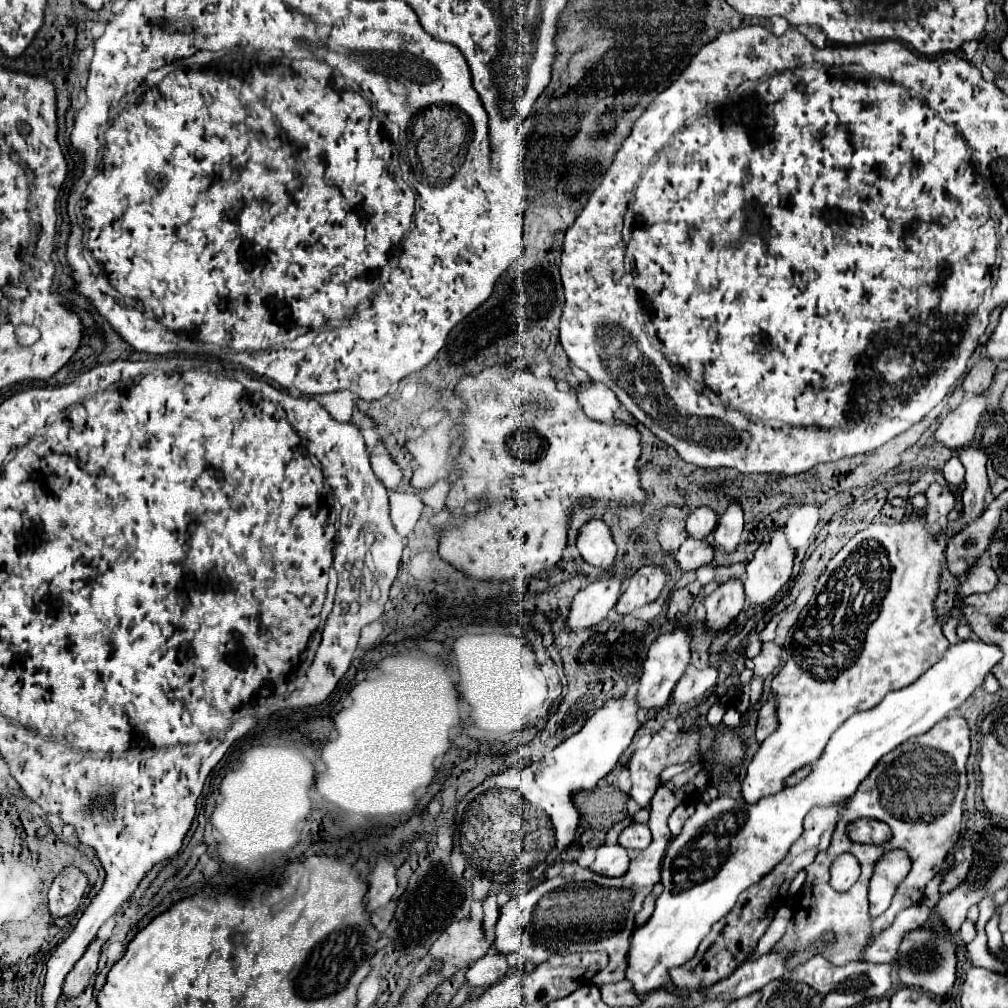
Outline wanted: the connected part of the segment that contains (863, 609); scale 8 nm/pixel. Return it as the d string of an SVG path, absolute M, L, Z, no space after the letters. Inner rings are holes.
M905 520L905 522L899 522L899 524L871 524L869 528L865 528L863 532L855 534L833 558L831 562L827 564L825 572L819 576L819 582L815 586L815 594L813 598L809 600L807 604L807 610L801 612L797 624L789 630L787 634L787 660L785 660L785 666L777 672L777 676L773 678L771 682L771 688L775 692L775 698L777 698L777 716L779 716L779 728L777 732L773 732L759 748L759 752L755 754L755 758L751 760L749 768L747 768L747 776L743 780L743 800L745 802L757 802L759 798L763 796L771 796L771 794L777 794L779 790L783 790L783 780L795 772L797 768L805 766L805 764L813 764L823 748L827 746L831 734L847 720L851 718L853 714L857 712L863 712L863 710L871 710L873 706L877 706L887 692L891 690L899 690L899 688L905 688L907 684L913 684L925 670L929 670L935 662L939 662L947 648L949 648L949 642L947 638L943 636L943 630L941 630L941 624L937 622L937 612L935 612L935 600L937 600L937 594L939 594L939 582L941 582L941 562L943 562L943 552L945 552L945 546L947 546L947 536L941 534L941 532L931 532L921 520ZM851 632L855 638L863 636L863 644L861 646L851 646Z

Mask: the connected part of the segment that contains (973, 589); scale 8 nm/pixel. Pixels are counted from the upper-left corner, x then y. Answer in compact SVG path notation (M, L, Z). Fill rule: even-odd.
M977 560L969 572L967 572L967 578L959 584L957 588L957 598L955 598L955 604L961 608L963 606L963 598L967 598L969 594L975 594L982 592L982 587L987 587L985 592L989 592L997 582L997 574L995 570L991 570L991 566L983 560Z

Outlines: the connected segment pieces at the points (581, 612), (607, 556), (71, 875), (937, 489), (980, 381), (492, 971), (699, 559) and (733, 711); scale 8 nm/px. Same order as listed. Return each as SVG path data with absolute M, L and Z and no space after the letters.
M609 576L609 580L593 580L581 588L571 604L567 618L569 628L593 628L599 624L607 612L617 604L623 592L625 578Z
M591 518L587 524L583 524L577 536L577 548L589 564L603 570L609 570L613 566L617 548L611 536L611 528L603 520Z
M65 866L49 890L49 910L53 916L69 916L83 900L87 876L77 866Z
M931 484L925 492L927 496L927 508L925 508L925 520L931 522L939 522L941 518L945 518L955 506L955 495L941 484Z
M981 358L965 376L963 380L963 388L965 392L969 394L983 394L987 392L991 380L993 380L993 374L995 374L995 362L991 358Z
M493 952L487 954L483 958L479 958L469 970L467 970L467 982L471 986L477 988L487 988L499 980L505 978L505 974L509 972L509 964L507 964L507 956Z
M687 538L677 552L677 562L681 564L681 570L697 570L703 564L711 564L713 558L715 550L709 546L709 542L695 538Z
M729 706L727 708L727 712L725 712L725 716L723 716L723 726L729 730L733 730L733 732L737 732L739 728L741 728L741 712L735 708L735 706Z

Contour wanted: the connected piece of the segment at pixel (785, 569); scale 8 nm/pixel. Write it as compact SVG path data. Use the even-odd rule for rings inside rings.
M775 530L763 538L753 560L747 564L743 578L745 594L751 604L771 600L791 578L795 550L789 546L783 530Z

